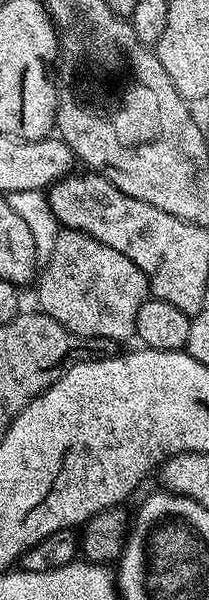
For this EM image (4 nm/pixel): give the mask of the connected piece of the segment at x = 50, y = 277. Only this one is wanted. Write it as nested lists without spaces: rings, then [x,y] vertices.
[[[68,229],[58,232],[47,262],[36,284],[39,307],[44,314],[59,321],[63,329],[88,339],[122,341],[136,336],[135,317],[150,298],[149,282],[139,265],[123,257],[123,253],[115,253],[115,249]]]

